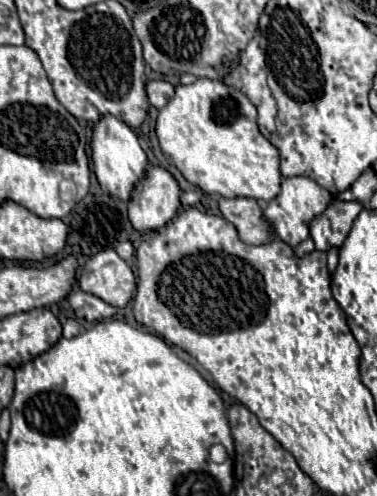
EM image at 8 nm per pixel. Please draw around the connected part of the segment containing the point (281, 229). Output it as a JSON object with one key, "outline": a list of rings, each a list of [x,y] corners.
{"outline":[[[283,178],[281,182],[281,194],[269,202],[269,206],[263,210],[265,218],[271,222],[271,226],[275,228],[277,236],[287,242],[289,246],[297,246],[299,242],[309,238],[309,224],[315,216],[323,214],[327,210],[327,206],[335,202],[335,194],[327,192],[325,188],[317,186],[311,178]]]}

